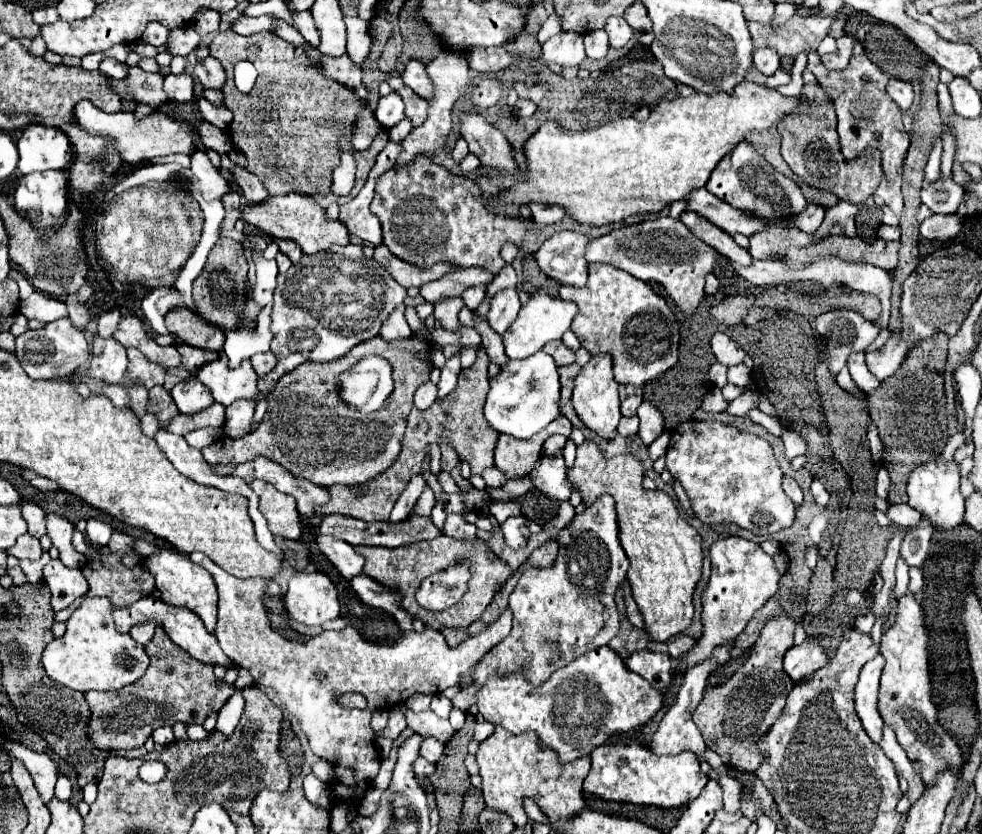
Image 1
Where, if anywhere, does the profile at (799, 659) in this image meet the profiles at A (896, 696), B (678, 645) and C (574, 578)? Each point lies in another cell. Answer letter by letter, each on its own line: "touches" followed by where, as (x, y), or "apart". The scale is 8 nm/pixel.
A: apart
B: apart
C: apart

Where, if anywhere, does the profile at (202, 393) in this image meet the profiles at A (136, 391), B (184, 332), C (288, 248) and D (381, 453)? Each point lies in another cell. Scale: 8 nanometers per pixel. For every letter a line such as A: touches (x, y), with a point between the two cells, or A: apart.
A: apart
B: apart
C: apart
D: apart

